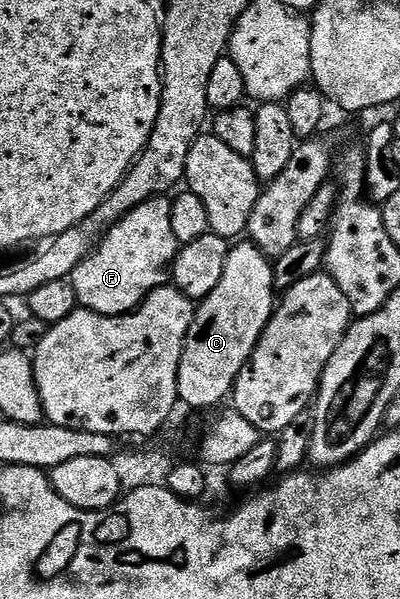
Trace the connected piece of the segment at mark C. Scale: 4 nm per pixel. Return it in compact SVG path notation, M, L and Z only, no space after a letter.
M238 240L224 260L224 276L207 298L195 309L192 328L178 369L178 397L189 404L191 411L218 406L231 397L244 364L252 356L264 328L276 309L274 267L260 248L249 240Z

